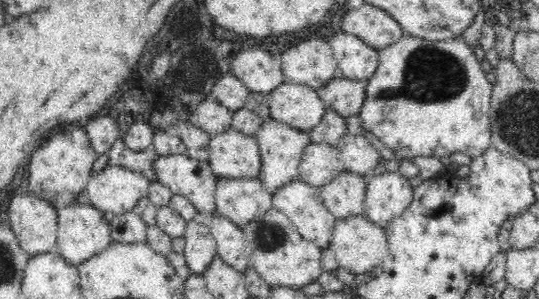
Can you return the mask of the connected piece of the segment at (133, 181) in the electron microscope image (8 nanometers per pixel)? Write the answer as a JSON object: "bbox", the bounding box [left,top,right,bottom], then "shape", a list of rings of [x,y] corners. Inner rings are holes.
{"bbox":[86,166,152,214],"shape":[[[106,166],[98,173],[92,173],[86,193],[90,197],[90,203],[100,211],[112,211],[112,213],[123,214],[132,212],[139,199],[147,195],[147,189],[152,179],[140,172],[128,169],[124,166]]]}

